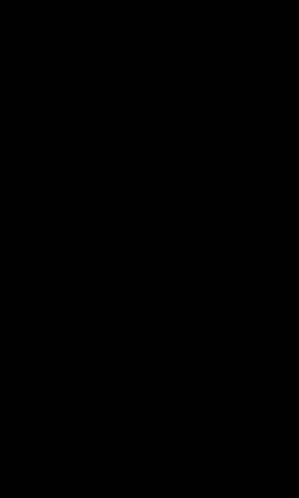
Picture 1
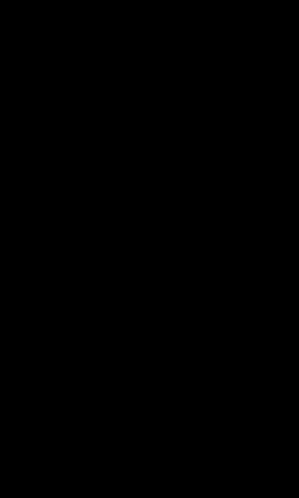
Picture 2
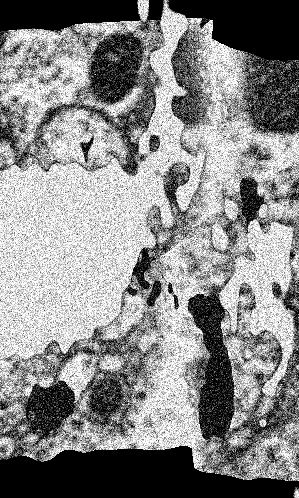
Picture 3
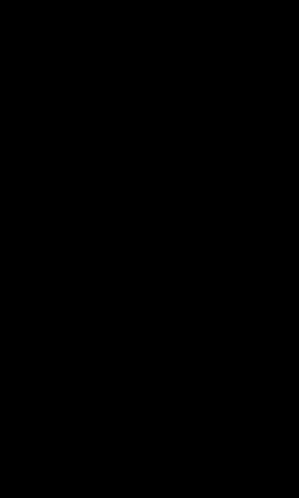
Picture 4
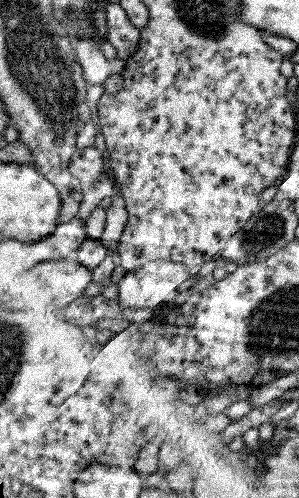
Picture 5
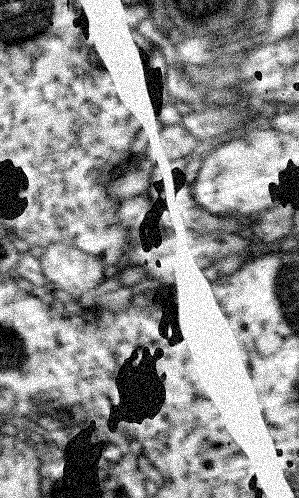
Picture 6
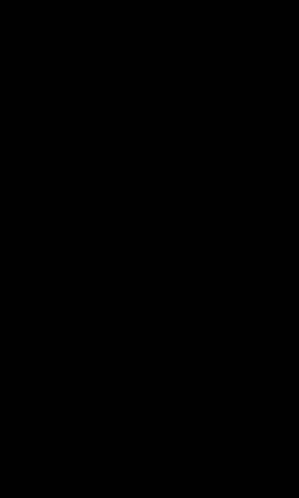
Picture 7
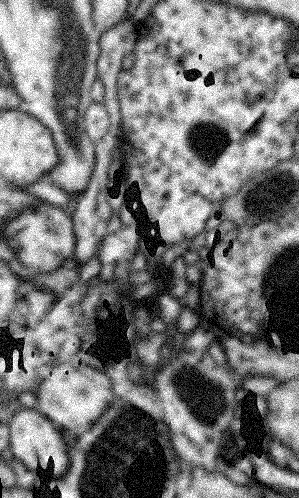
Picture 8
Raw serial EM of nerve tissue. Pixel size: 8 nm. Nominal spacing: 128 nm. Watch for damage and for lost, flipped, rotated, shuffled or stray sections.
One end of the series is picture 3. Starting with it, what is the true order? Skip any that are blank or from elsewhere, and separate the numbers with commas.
3, 6, 5, 8

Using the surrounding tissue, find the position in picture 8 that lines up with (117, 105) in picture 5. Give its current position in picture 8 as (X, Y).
(133, 65)

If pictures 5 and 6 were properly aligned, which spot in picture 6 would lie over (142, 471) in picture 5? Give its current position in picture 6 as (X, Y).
(156, 458)

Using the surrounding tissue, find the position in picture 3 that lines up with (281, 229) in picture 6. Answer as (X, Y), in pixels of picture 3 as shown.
(129, 114)

